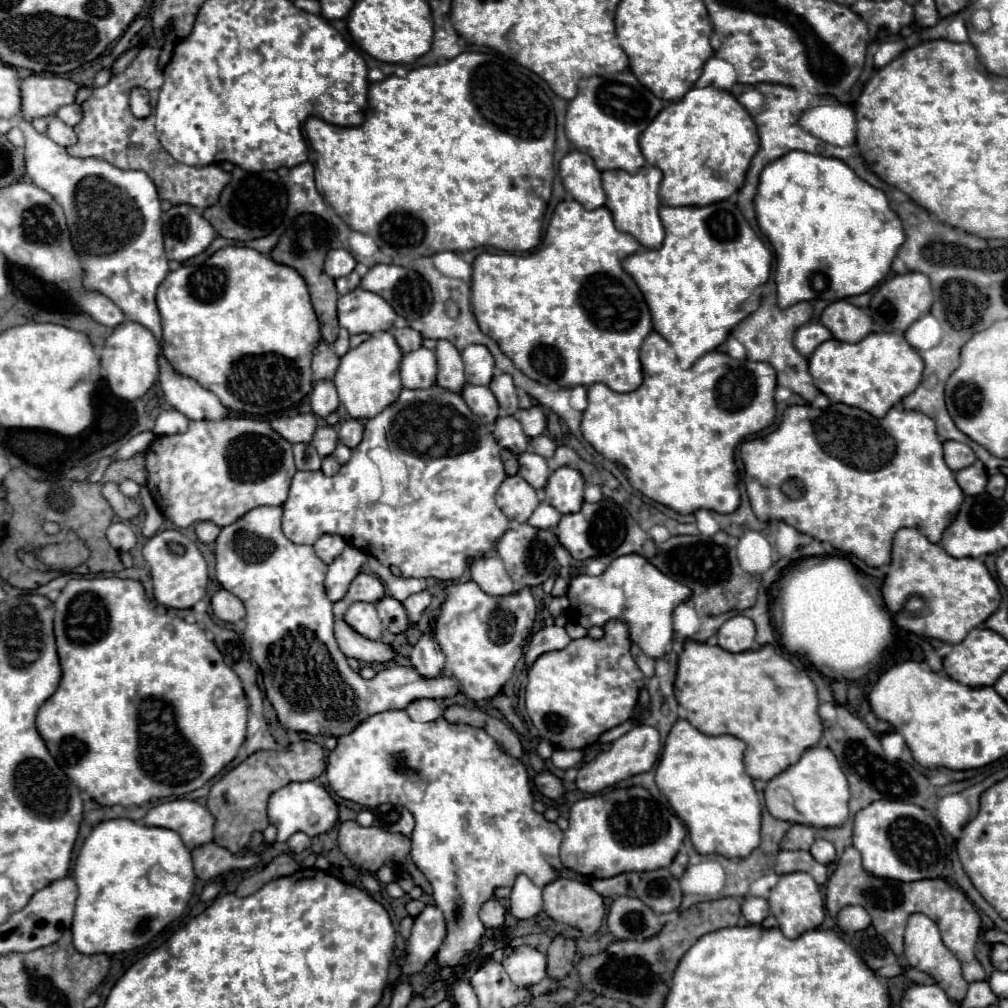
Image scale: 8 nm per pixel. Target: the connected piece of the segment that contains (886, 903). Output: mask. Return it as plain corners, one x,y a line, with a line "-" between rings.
847,847
845,853
841,855
837,869
827,881
827,913
835,919
839,909
845,905
861,905
867,909
867,913
873,919
875,931
887,939
891,951
901,957
903,953
903,931
907,917
911,913
923,913
929,919
933,919
939,925
941,939
945,947
959,959
963,977
967,983
975,981
985,981
987,973
979,959
975,957
975,941
981,933
981,917
971,905
971,901
965,897
961,889
951,887
945,879
923,879
923,881
913,881
913,883
901,883
901,881
891,881
891,879
879,879
863,871
861,867
861,857
855,847

